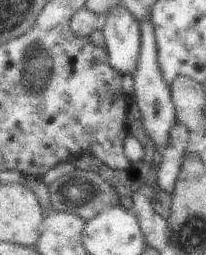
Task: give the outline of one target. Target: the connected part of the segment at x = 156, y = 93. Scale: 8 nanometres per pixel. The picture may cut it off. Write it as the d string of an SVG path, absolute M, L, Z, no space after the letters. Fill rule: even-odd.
M151 19L143 23L143 53L138 71L134 75L136 103L141 107L143 118L148 130L148 137L157 151L164 151L169 144L172 125L176 122L175 105L171 98L171 88L164 81L157 60L158 48L155 31Z

